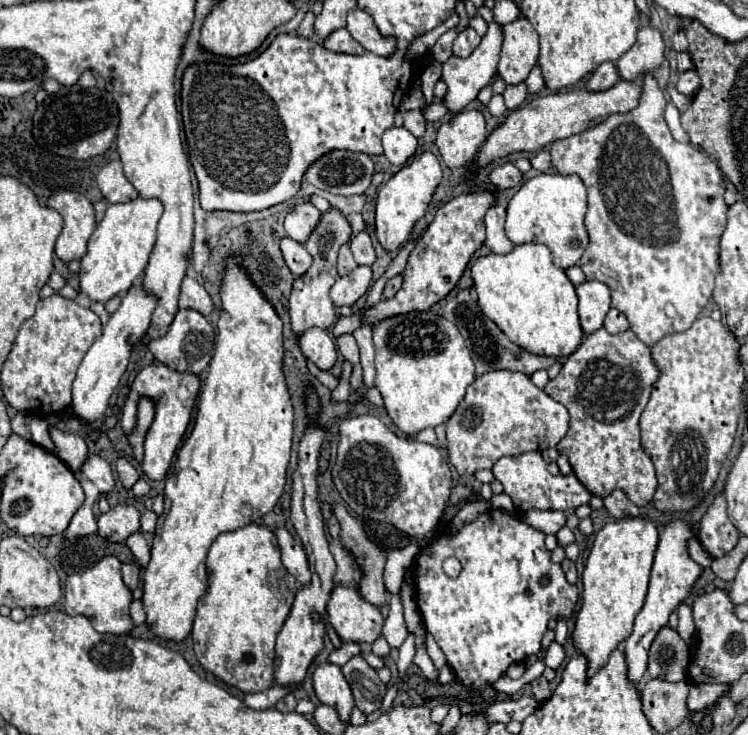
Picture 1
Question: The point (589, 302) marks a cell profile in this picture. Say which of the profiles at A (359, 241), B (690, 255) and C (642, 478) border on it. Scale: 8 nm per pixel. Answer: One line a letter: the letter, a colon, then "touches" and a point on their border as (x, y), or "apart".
A: apart
B: touches (606, 285)
C: touches (593, 331)

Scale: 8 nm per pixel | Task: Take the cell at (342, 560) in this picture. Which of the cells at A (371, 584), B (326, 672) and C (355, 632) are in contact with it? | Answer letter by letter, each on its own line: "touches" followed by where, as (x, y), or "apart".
A: touches (346, 550)
B: apart
C: touches (344, 585)

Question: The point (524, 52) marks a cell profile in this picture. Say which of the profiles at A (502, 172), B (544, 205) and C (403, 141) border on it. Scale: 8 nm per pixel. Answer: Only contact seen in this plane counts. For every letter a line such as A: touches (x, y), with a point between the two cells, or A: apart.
A: apart
B: apart
C: apart

